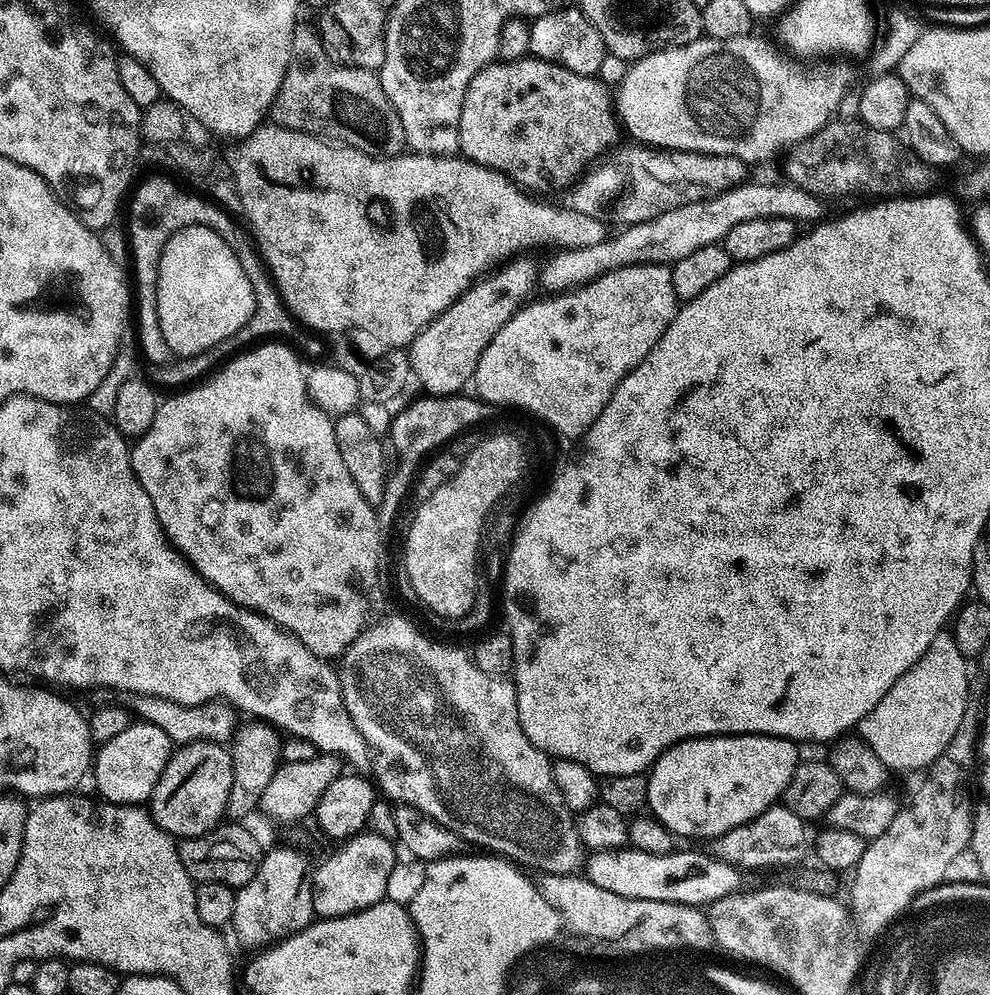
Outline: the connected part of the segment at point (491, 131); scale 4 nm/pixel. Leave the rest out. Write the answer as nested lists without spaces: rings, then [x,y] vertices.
[[[535,58],[493,62],[478,74],[474,74],[474,78],[466,90],[466,98],[462,102],[462,114],[460,115],[460,152],[463,159],[481,164],[483,168],[492,168],[495,172],[500,172],[509,180],[516,181],[517,184],[528,190],[532,190],[530,188],[548,188],[551,184],[566,186],[588,165],[591,165],[597,158],[603,157],[617,143],[617,141],[615,142],[616,132],[618,133],[618,122],[614,117],[614,104],[610,97],[609,85],[603,84],[596,76],[574,74],[574,70],[566,70],[557,64],[550,64],[545,60]]]

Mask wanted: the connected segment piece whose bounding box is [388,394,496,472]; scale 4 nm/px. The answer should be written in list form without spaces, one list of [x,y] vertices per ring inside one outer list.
[[[426,394],[408,405],[394,418],[390,426],[388,442],[396,454],[396,464],[402,467],[402,472],[410,472],[416,460],[434,444],[439,444],[446,436],[452,436],[458,428],[467,424],[470,428],[493,416],[495,405],[487,404],[479,397],[468,394],[453,394],[451,396],[434,396]]]

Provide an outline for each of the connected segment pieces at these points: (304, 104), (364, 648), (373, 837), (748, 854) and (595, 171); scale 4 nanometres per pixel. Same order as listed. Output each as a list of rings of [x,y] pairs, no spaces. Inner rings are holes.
[[[304,26],[296,27],[292,39],[292,57],[288,63],[288,72],[278,90],[276,101],[272,103],[271,123],[290,130],[308,132],[311,136],[327,138],[329,141],[339,142],[349,148],[362,150],[371,156],[387,158],[401,155],[406,148],[402,118],[398,118],[390,98],[386,98],[386,90],[382,90],[379,75],[371,68],[358,68],[344,64],[335,64],[328,57],[323,42],[310,29]]]
[[[388,616],[385,620],[371,623],[368,628],[361,632],[344,655],[338,660],[338,675],[340,677],[340,689],[342,698],[346,702],[346,710],[350,718],[354,718],[354,726],[362,734],[362,738],[374,753],[371,761],[371,771],[376,771],[374,782],[381,793],[384,792],[396,804],[409,804],[422,814],[434,818],[442,826],[446,826],[454,834],[460,836],[461,841],[477,844],[477,849],[487,850],[501,858],[507,858],[525,869],[533,868],[536,874],[549,876],[571,876],[577,871],[576,868],[585,863],[586,849],[580,841],[580,835],[576,829],[577,817],[567,808],[559,793],[552,773],[553,761],[522,730],[522,722],[518,718],[518,702],[516,701],[516,685],[508,678],[497,678],[490,674],[482,674],[478,666],[473,662],[467,651],[455,648],[452,644],[439,644],[428,636],[423,636],[410,621],[404,616]]]
[[[365,830],[359,836],[351,836],[333,847],[336,849],[321,864],[317,863],[313,867],[312,910],[317,917],[349,916],[374,906],[389,895],[388,883],[396,868],[397,849],[391,839],[388,841],[386,837],[372,831]]]
[[[777,802],[771,808],[758,814],[750,822],[742,826],[734,826],[734,830],[726,830],[726,834],[716,837],[714,854],[719,860],[733,864],[736,868],[770,868],[774,864],[796,864],[804,855],[810,852],[809,825],[794,810],[785,808]]]
[[[631,146],[609,151],[599,162],[593,163],[567,189],[567,207],[578,210],[578,214],[590,214],[590,218],[611,221],[616,226],[627,226],[658,218],[658,214],[666,214],[666,210],[678,210],[678,206],[686,206],[690,202],[709,200],[734,186],[745,183],[746,165],[743,160],[722,154],[702,154],[701,152],[679,152],[673,148],[654,148],[651,146]]]

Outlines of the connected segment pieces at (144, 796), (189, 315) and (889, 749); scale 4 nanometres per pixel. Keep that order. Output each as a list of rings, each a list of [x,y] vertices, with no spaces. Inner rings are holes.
[[[132,722],[126,730],[122,730],[122,734],[110,738],[95,750],[99,799],[110,804],[140,806],[151,801],[154,786],[158,786],[158,778],[162,778],[162,770],[166,770],[166,762],[172,757],[174,745],[164,731],[158,730],[158,726]]]
[[[195,224],[178,230],[169,238],[158,266],[157,310],[162,338],[166,338],[166,346],[170,346],[173,357],[202,354],[210,350],[210,346],[218,346],[218,342],[235,338],[238,330],[246,326],[255,309],[256,295],[250,286],[250,278],[246,278],[242,262],[238,262],[234,250],[226,246],[218,233],[201,224]]]
[[[951,631],[939,632],[926,654],[898,678],[882,701],[858,723],[859,739],[874,750],[889,771],[929,769],[945,752],[970,706],[964,656],[965,651],[958,646]]]

